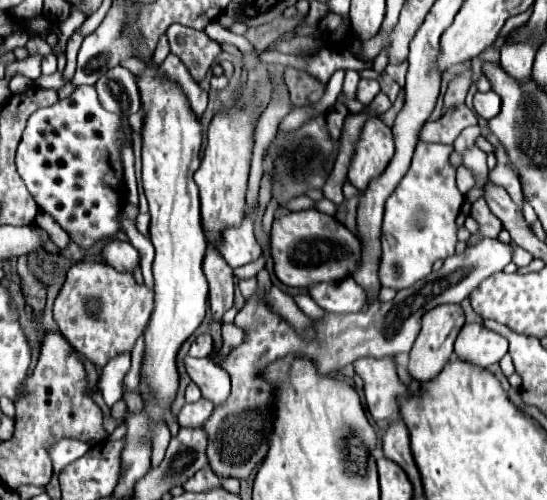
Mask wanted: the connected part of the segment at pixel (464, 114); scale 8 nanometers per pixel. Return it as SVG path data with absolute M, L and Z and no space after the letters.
M465 104L453 106L445 112L445 118L437 122L427 122L419 134L423 142L439 142L439 144L453 144L459 132L467 126L477 124L477 114L469 110Z

